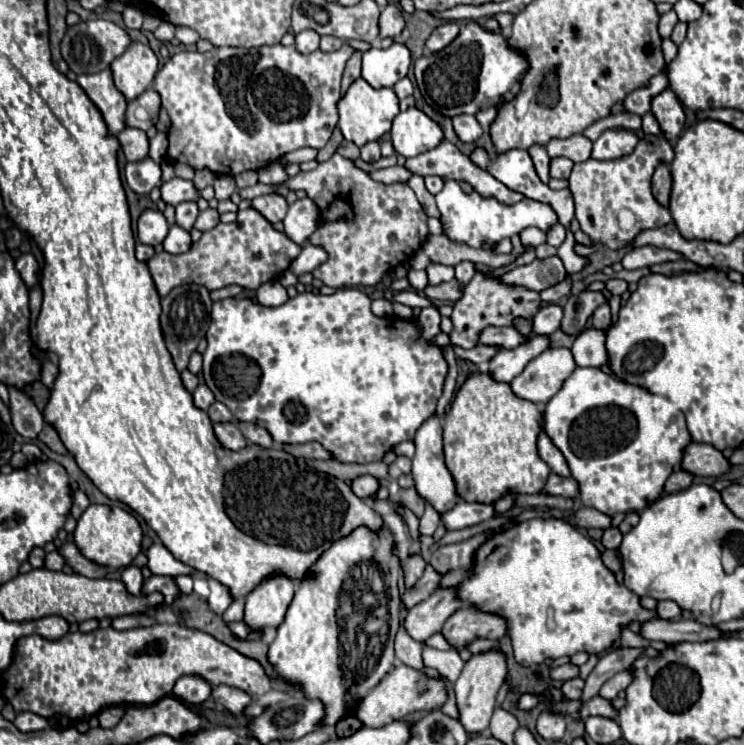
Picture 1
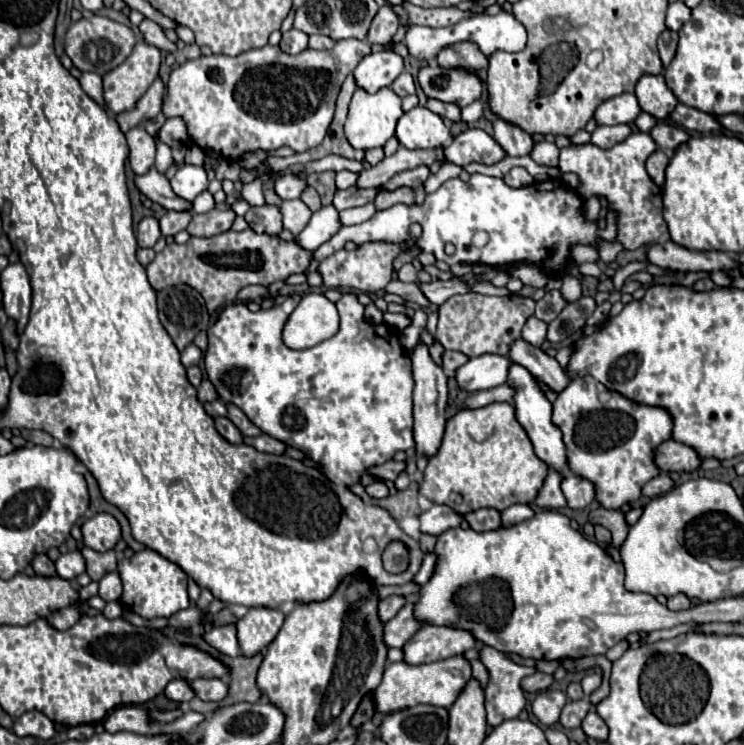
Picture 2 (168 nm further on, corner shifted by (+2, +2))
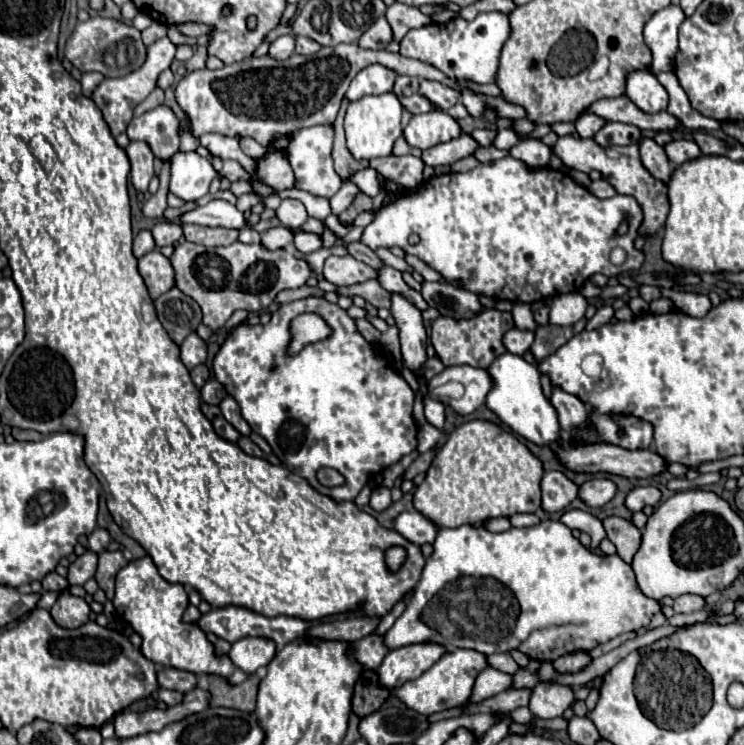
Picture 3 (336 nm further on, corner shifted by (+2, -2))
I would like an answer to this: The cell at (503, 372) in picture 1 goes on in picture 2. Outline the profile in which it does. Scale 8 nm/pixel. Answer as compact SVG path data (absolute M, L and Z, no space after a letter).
M482 355L468 359L462 367L456 371L456 383L464 385L468 383L468 391L484 391L498 387L506 381L510 361L502 355Z

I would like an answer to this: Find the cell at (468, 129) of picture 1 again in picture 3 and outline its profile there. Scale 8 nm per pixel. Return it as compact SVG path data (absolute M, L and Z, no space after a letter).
M416 93L416 95L412 95L412 97L402 97L400 99L402 101L402 105L408 109L408 111L412 111L414 115L416 113L428 113L428 111L440 111L434 103L430 103L424 95L420 95L420 93Z

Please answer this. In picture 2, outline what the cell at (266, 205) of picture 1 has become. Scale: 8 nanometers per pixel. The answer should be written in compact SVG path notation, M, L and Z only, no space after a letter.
M264 205L264 207L250 207L250 211L244 217L248 225L256 233L268 233L268 235L280 235L282 231L282 215L276 205Z

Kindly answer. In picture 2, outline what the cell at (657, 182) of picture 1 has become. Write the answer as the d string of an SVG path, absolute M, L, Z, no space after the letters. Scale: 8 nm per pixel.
M656 149L648 161L646 161L646 169L648 169L648 175L652 177L652 181L656 185L664 185L664 171L666 171L666 165L668 165L668 157L664 155L662 149Z

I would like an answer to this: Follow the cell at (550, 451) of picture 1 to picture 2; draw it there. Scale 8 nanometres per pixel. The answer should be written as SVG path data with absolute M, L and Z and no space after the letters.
M510 365L508 369L508 379L506 385L510 385L514 389L514 415L518 419L518 423L524 427L524 431L528 433L532 445L534 445L534 453L548 463L550 467L562 471L566 467L566 445L562 441L562 431L552 423L552 401L548 401L548 397L544 395L544 391L540 389L538 381L534 379L534 375L528 369L522 369L522 365Z

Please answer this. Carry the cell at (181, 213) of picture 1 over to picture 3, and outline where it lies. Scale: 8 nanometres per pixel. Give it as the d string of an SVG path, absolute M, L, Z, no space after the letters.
M160 221L152 229L154 241L158 247L162 245L174 245L182 237L182 227L176 221Z

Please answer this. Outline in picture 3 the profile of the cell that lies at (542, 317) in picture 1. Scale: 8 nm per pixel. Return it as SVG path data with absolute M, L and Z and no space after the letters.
M510 329L506 333L506 349L514 355L524 355L530 351L534 343L534 331L522 331L522 329Z

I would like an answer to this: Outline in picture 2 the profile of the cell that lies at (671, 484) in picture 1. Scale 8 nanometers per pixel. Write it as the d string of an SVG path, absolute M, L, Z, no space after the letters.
M660 473L658 477L654 477L652 481L648 481L642 487L642 495L644 497L658 497L658 495L670 491L670 489L672 489L672 479L666 473Z

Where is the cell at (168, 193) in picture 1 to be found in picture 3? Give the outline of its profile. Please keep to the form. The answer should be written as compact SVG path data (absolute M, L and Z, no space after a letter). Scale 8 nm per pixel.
M176 153L172 157L170 191L184 201L198 201L210 189L212 179L218 177L206 157L198 153Z

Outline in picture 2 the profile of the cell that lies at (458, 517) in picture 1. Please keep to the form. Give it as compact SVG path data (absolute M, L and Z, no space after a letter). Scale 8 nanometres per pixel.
M432 505L428 511L420 513L418 519L420 519L420 531L436 537L448 529L458 527L462 521L462 517L446 505Z

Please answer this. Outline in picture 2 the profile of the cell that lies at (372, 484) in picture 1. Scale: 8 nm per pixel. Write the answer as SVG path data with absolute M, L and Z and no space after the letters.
M376 481L376 483L366 487L366 493L374 499L384 499L384 497L388 497L388 487L382 481Z

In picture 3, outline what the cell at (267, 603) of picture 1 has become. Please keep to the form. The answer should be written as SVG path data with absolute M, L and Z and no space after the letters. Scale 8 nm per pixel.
M244 637L232 643L230 659L244 673L254 673L258 667L264 667L276 655L276 643L266 637Z

